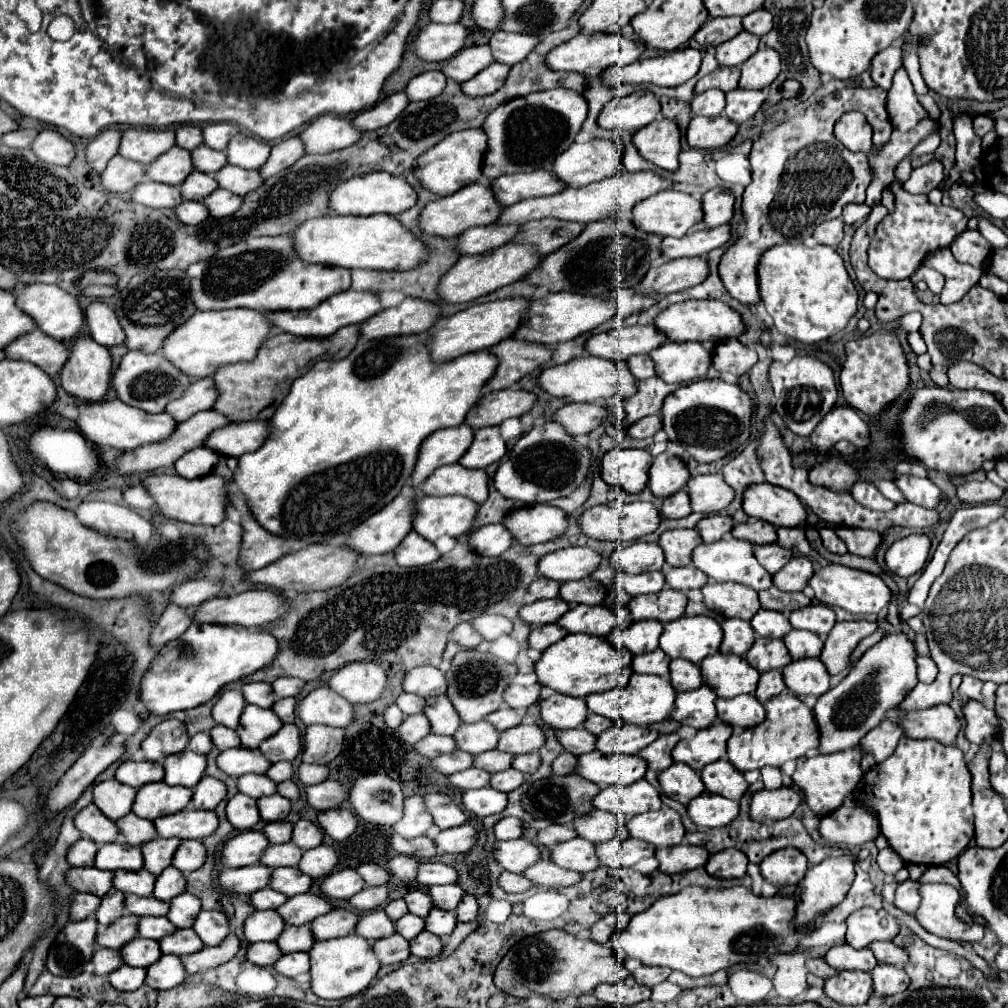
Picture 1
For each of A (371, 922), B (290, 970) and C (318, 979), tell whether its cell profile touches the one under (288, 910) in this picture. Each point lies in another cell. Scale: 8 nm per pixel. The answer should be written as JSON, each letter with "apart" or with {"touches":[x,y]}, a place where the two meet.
{"A":"apart","B":"apart","C":"apart"}

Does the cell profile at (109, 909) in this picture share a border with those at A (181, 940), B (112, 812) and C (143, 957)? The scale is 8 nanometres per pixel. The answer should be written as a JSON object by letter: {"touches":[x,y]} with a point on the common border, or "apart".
{"A":"apart","B":"apart","C":"apart"}

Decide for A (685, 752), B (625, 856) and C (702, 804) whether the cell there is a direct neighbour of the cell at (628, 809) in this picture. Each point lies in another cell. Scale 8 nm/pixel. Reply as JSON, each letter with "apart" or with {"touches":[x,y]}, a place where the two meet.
{"A":"apart","B":"apart","C":"apart"}

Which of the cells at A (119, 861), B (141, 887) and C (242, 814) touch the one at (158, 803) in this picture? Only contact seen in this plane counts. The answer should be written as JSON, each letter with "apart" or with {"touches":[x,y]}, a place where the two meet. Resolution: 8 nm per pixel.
{"A":"apart","B":"apart","C":"apart"}

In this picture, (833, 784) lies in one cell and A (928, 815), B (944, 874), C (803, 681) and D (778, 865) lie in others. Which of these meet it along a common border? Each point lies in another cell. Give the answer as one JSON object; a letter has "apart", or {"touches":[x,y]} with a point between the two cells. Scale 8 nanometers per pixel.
{"A":{"touches":[857,784]},"B":"apart","C":"apart","D":"apart"}

